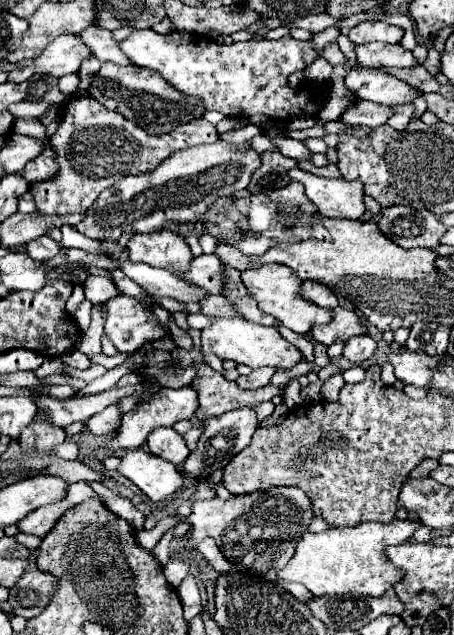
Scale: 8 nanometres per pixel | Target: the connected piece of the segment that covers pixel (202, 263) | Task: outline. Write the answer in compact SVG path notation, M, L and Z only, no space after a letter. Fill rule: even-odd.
M201 254L191 260L187 272L183 272L183 280L207 290L207 292L221 292L223 290L223 262L215 254Z

